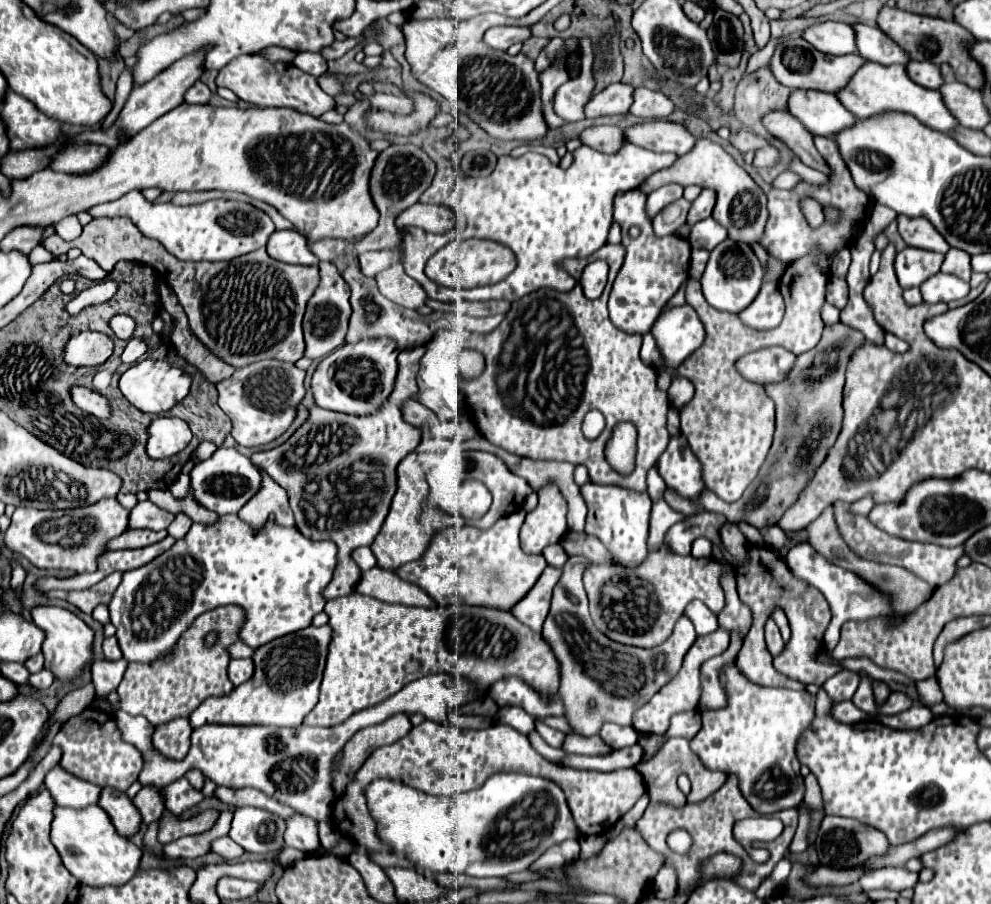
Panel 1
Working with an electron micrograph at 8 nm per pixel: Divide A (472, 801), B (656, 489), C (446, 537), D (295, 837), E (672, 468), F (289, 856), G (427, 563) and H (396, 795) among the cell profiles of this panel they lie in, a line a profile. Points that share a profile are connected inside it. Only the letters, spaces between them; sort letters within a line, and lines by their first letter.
A H
B
C G
D
E
F

